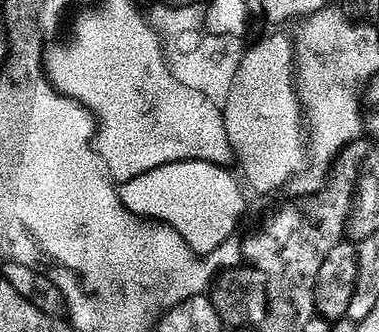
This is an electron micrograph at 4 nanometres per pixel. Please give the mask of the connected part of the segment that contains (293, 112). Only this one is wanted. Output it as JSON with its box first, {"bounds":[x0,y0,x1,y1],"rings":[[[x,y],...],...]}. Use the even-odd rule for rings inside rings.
{"bounds":[223,34,307,193],"rings":[[[271,34],[257,43],[254,41],[244,52],[223,107],[223,125],[227,142],[233,147],[231,155],[238,171],[247,168],[243,176],[251,176],[246,187],[249,189],[255,184],[250,190],[252,193],[256,188],[275,188],[279,180],[287,180],[287,172],[291,172],[291,168],[299,168],[299,148],[307,140],[302,105],[299,103],[294,79],[294,41],[288,35]]]}

